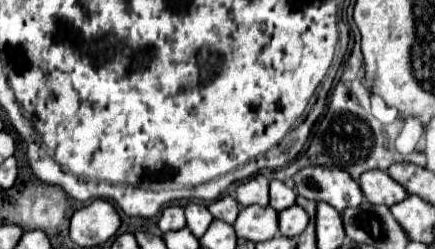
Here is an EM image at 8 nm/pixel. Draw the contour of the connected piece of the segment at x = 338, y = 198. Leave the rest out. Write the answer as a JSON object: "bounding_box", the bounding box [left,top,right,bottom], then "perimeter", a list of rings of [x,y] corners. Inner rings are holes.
{"bounding_box":[292,167,362,211],"perimeter":[[[302,167],[292,177],[294,189],[300,197],[312,199],[312,201],[326,201],[336,211],[342,211],[346,207],[356,207],[362,203],[362,191],[358,183],[342,169],[328,169],[328,167]]]}

